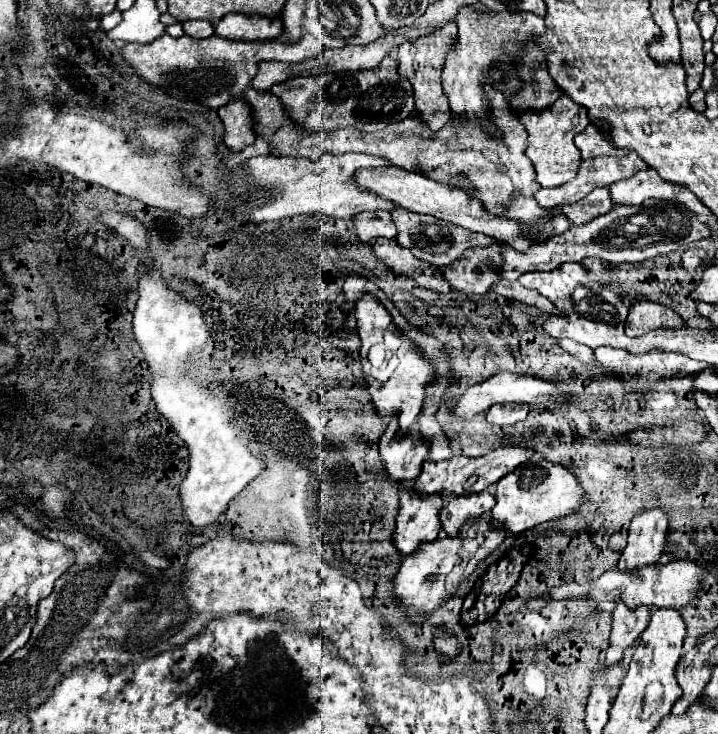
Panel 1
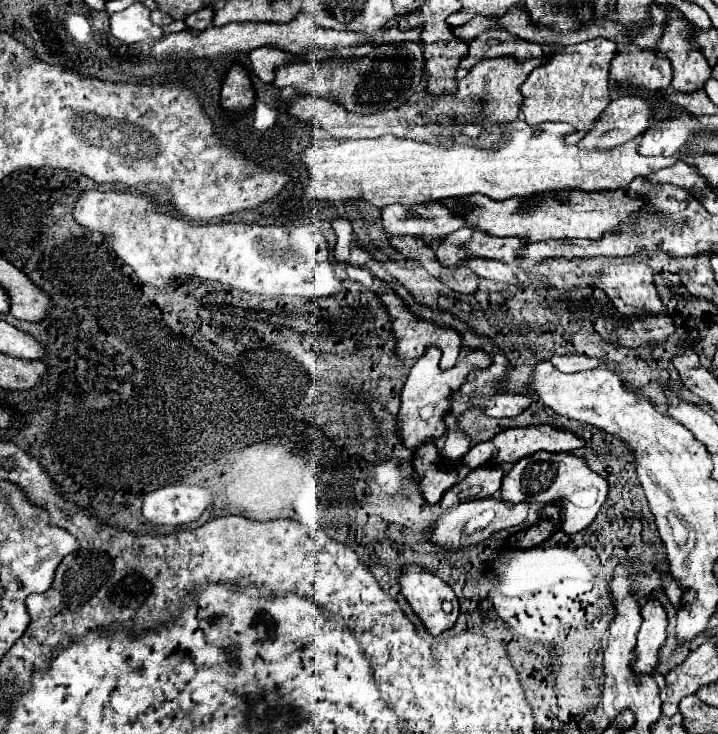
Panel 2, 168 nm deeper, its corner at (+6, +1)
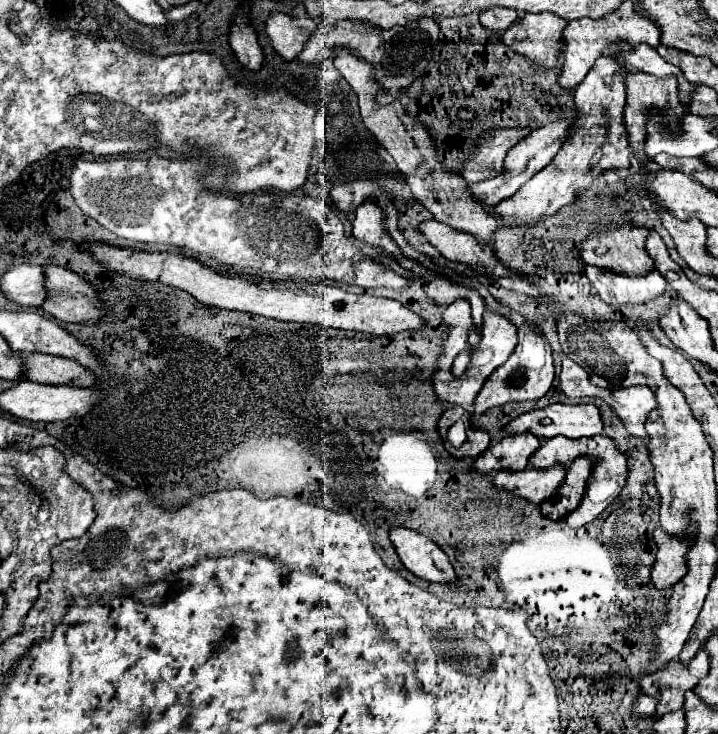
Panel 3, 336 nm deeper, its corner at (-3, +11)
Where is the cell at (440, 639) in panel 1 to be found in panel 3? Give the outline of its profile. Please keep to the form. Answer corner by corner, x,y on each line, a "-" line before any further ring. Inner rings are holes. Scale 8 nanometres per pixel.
395,528
389,536
403,566
425,582
439,582
455,586
457,574
445,552
419,532

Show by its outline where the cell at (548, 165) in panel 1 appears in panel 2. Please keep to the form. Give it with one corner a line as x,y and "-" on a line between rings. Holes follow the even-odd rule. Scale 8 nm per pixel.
594,38
588,42
580,42
574,46
562,46
550,58
550,62
534,68
528,80
522,84
520,92
524,96
522,112
528,124
540,124
548,120
570,122
578,128
578,134
568,136
568,144
576,144
584,138
596,118
610,104
610,88
608,88
608,70
610,62
616,56
618,44
608,38

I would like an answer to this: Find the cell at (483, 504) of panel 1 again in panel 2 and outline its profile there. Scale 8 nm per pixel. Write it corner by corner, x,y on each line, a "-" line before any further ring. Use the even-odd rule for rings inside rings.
480,466
480,470
470,470
466,478
462,478
444,494
444,498
440,500
440,506
454,508
460,502
496,494
500,490
504,472
506,472
504,466

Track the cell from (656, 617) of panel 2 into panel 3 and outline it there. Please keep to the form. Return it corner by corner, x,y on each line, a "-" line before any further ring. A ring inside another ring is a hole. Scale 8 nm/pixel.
659,528
653,534
653,540
659,546
657,560
651,570
653,586
657,590
669,590
675,582
679,582
687,574
685,552
689,548
689,540
677,540
673,536
665,536

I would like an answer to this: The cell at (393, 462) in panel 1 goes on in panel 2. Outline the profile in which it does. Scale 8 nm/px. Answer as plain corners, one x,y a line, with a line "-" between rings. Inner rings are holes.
430,346
420,360
410,368
408,380
404,384
402,390
402,406
400,406
400,438
404,442
406,448
418,448
422,444
426,444
428,440
434,440
440,448
444,446
444,438
446,438
446,422
444,416
450,412
450,398
452,394
458,390
458,372
442,372
438,362
440,362
442,350
436,346
-
422,410
426,410
426,418
422,414

